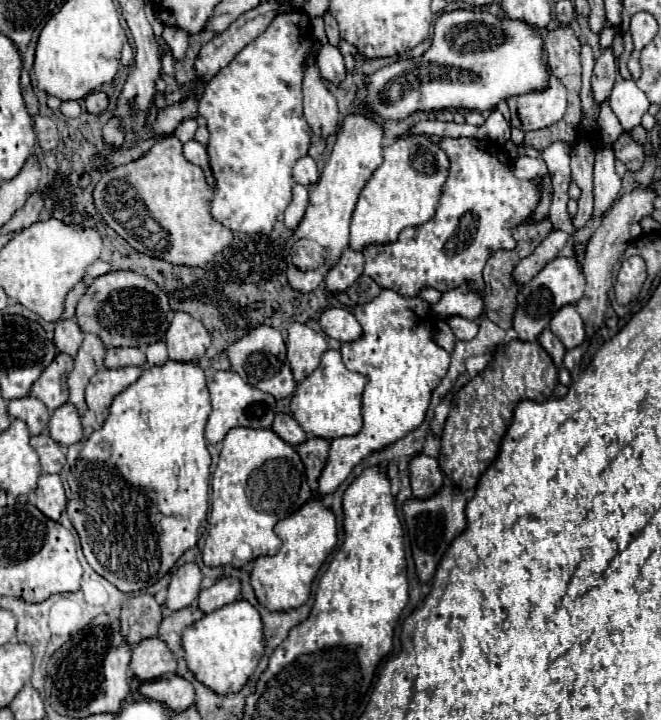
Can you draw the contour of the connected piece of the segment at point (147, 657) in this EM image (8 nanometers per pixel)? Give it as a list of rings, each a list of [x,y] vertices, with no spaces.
[[[151,637],[133,647],[129,669],[139,681],[153,681],[175,671],[175,659],[161,639]]]

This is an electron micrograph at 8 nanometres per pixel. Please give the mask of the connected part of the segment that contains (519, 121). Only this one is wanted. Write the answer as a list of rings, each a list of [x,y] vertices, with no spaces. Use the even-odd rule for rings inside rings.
[[[549,73],[549,87],[545,87],[545,91],[517,95],[507,99],[507,105],[511,109],[511,125],[527,133],[533,129],[549,127],[565,115],[567,91],[563,83]]]

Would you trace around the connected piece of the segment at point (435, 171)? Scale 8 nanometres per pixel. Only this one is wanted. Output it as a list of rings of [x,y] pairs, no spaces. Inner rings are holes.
[[[425,135],[397,139],[383,153],[381,167],[363,187],[351,219],[349,245],[361,251],[369,243],[393,243],[405,227],[427,223],[441,199],[441,189],[449,177],[449,157]]]

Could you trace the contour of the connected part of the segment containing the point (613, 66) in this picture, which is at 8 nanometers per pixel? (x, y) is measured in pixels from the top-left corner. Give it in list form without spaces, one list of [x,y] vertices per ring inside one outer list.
[[[605,49],[595,63],[593,77],[591,77],[591,89],[593,89],[593,99],[597,105],[601,105],[605,99],[609,99],[611,89],[615,85],[617,77],[617,61],[611,53],[611,49]]]

